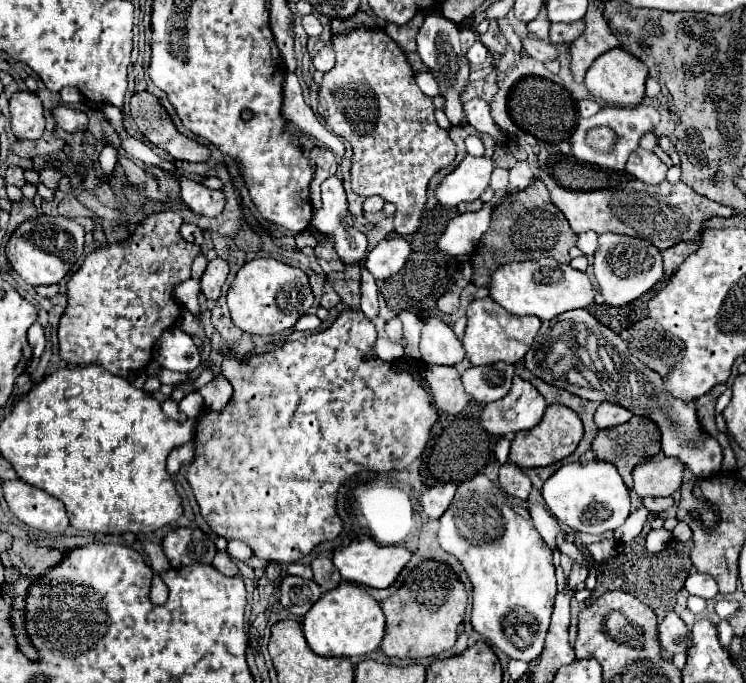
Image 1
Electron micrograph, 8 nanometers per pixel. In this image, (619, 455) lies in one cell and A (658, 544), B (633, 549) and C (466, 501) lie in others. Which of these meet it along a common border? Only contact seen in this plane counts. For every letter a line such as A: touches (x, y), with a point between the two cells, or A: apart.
A: apart
B: apart
C: apart

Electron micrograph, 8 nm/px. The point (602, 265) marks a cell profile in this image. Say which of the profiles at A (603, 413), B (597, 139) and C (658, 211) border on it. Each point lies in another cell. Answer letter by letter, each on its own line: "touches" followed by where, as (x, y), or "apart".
A: apart
B: apart
C: touches (633, 236)

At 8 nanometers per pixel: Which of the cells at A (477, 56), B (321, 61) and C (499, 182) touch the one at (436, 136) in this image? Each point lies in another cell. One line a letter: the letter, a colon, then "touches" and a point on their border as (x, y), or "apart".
A: apart
B: touches (335, 57)
C: apart

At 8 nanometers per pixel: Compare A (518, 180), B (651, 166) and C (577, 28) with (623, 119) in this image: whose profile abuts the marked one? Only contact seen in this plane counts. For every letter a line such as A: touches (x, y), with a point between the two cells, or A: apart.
A: apart
B: touches (628, 157)
C: apart

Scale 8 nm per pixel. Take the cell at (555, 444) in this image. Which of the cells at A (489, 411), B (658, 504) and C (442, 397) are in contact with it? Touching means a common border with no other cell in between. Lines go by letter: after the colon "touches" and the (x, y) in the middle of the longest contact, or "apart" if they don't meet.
A: touches (536, 424)
B: apart
C: apart

